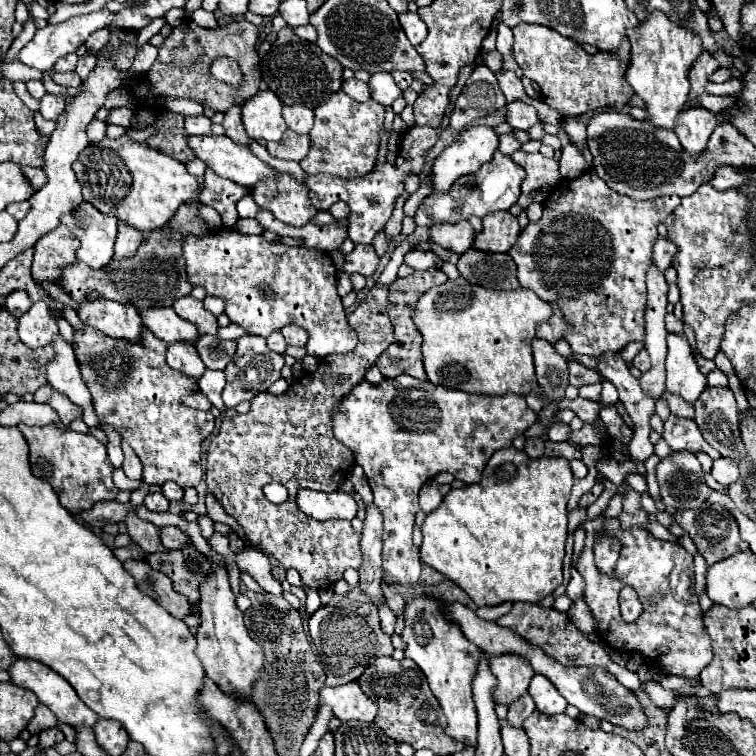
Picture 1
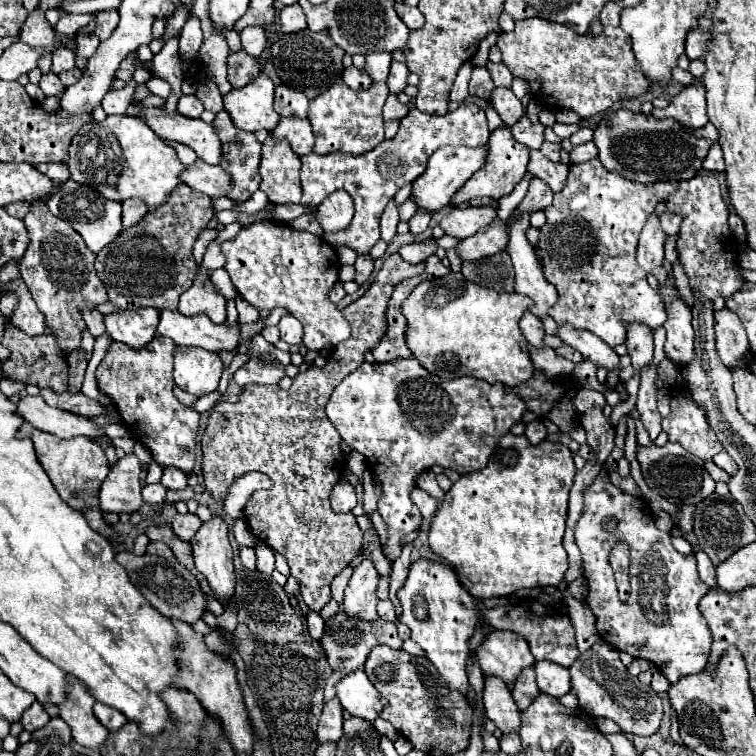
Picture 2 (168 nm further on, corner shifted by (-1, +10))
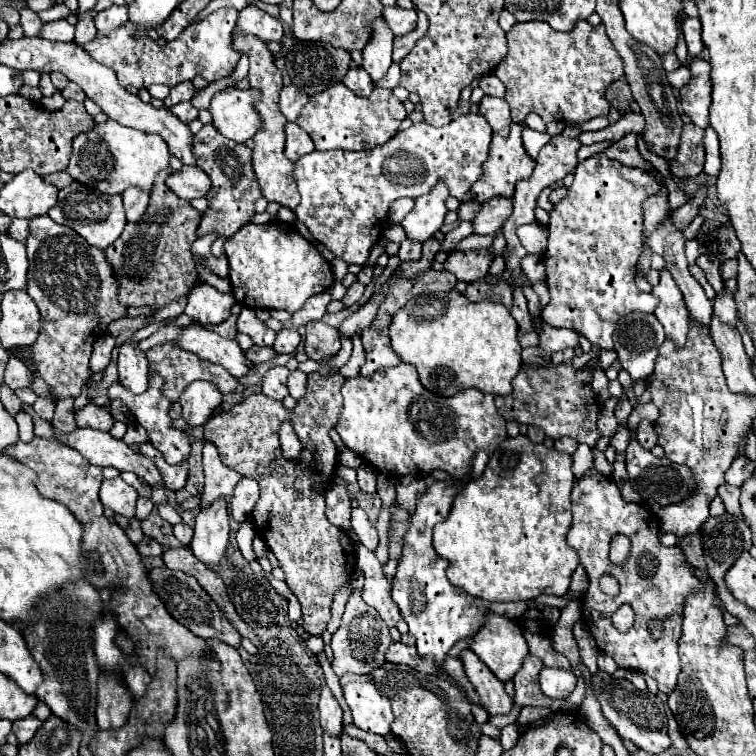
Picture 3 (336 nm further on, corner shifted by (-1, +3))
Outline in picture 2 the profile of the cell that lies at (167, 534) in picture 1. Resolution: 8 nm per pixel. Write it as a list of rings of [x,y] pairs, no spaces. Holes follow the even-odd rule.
[[[175,514],[171,528],[177,534],[177,538],[191,542],[193,536],[197,534],[197,530],[201,528],[201,520],[195,514]]]

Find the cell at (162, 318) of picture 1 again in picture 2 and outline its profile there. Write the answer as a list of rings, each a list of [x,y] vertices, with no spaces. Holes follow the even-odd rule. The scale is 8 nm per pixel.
[[[161,310],[157,332],[175,344],[199,346],[209,352],[233,350],[239,340],[239,326],[229,328],[227,322],[213,324],[205,314],[183,316],[177,310]]]

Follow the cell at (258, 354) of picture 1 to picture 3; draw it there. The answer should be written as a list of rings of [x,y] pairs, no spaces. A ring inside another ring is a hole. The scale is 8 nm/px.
[[[273,367],[273,369],[269,369],[265,373],[265,379],[263,379],[263,393],[267,397],[283,401],[289,395],[287,393],[287,375],[289,375],[287,367]]]

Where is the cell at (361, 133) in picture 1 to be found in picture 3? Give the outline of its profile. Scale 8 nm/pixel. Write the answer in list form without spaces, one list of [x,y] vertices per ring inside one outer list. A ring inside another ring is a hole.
[[[343,83],[331,85],[329,89],[315,93],[297,117],[297,125],[309,133],[319,151],[345,149],[345,151],[367,151],[389,141],[407,117],[403,103],[393,95],[391,89],[375,87],[369,97],[357,97],[345,89]]]

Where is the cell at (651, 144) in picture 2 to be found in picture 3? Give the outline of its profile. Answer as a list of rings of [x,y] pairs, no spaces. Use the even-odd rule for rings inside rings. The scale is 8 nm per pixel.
[[[689,123],[683,127],[683,137],[679,145],[677,165],[673,167],[673,177],[685,179],[685,177],[697,177],[703,171],[705,163],[705,151],[703,151],[703,129],[697,129],[697,125]]]

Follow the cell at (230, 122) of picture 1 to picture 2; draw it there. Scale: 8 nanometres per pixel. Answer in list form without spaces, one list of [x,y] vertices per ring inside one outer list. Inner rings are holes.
[[[221,110],[213,122],[217,136],[223,142],[223,160],[221,166],[233,178],[233,190],[227,194],[231,200],[247,200],[261,182],[259,176],[259,158],[261,144],[253,132],[243,132],[233,126],[229,112]]]

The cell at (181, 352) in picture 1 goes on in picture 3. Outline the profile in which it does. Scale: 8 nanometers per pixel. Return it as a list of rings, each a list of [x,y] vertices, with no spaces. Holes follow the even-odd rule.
[[[195,381],[183,391],[179,399],[181,409],[183,409],[181,417],[187,421],[187,425],[201,427],[213,415],[213,411],[221,405],[221,397],[223,395],[213,383]]]

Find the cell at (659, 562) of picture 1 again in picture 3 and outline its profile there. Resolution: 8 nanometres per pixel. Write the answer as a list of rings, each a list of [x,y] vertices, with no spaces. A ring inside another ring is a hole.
[[[589,475],[589,477],[575,481],[573,491],[571,491],[571,503],[573,503],[573,507],[571,507],[573,523],[567,533],[567,543],[577,551],[579,561],[587,569],[587,575],[589,575],[589,589],[585,591],[585,595],[581,599],[581,621],[587,625],[587,629],[595,637],[601,653],[613,657],[615,663],[623,669],[637,669],[637,671],[653,677],[657,681],[659,689],[669,695],[673,691],[673,687],[677,685],[677,675],[681,671],[681,661],[677,655],[677,641],[681,637],[683,603],[689,597],[689,593],[693,593],[695,589],[701,589],[699,579],[693,575],[689,563],[685,561],[685,557],[677,545],[675,547],[661,545],[661,541],[657,537],[659,535],[657,517],[643,505],[623,501],[619,495],[619,487],[615,485],[613,479],[609,479],[605,475]],[[615,535],[625,535],[631,541],[631,551],[629,551],[627,561],[623,563],[623,567],[613,565],[609,559],[609,545]],[[605,573],[611,573],[613,577],[617,577],[617,581],[621,585],[621,593],[617,597],[609,597],[599,589],[599,577]],[[623,603],[631,605],[631,609],[635,611],[635,623],[629,631],[619,633],[611,623],[611,615]]]

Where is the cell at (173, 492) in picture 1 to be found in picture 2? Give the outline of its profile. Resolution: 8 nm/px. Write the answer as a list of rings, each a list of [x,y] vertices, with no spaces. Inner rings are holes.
[[[165,468],[161,484],[169,490],[183,490],[187,488],[187,476],[177,468]]]

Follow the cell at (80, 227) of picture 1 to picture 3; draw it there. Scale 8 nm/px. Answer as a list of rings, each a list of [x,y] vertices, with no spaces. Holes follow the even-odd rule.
[[[73,181],[71,185],[63,187],[59,191],[57,205],[49,211],[49,217],[61,225],[69,225],[73,231],[77,231],[81,237],[87,239],[89,245],[107,249],[123,231],[127,219],[121,205],[121,195],[103,195],[95,193],[89,187],[81,185],[79,181]]]

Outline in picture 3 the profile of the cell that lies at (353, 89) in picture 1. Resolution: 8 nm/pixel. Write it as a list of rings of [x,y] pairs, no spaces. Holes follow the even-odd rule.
[[[355,67],[355,69],[349,69],[347,75],[343,77],[343,83],[359,97],[369,97],[369,93],[373,91],[373,81],[371,77],[365,73],[363,67]]]

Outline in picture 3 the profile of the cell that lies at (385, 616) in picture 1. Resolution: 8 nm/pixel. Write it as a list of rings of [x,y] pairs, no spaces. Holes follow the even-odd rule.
[[[359,545],[355,555],[357,555],[355,557],[357,567],[365,571],[365,587],[363,587],[363,595],[361,595],[363,601],[369,607],[377,609],[377,613],[389,627],[395,627],[397,621],[401,621],[401,611],[395,605],[395,601],[391,599],[391,581],[383,575],[381,563],[367,547]]]

